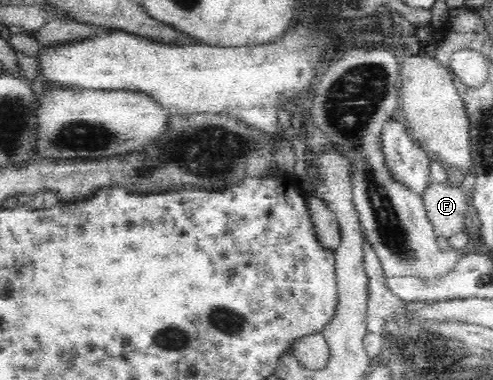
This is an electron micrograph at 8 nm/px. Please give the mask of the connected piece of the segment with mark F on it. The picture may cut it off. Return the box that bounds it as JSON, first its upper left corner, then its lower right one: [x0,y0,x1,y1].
[422,182,469,238]

